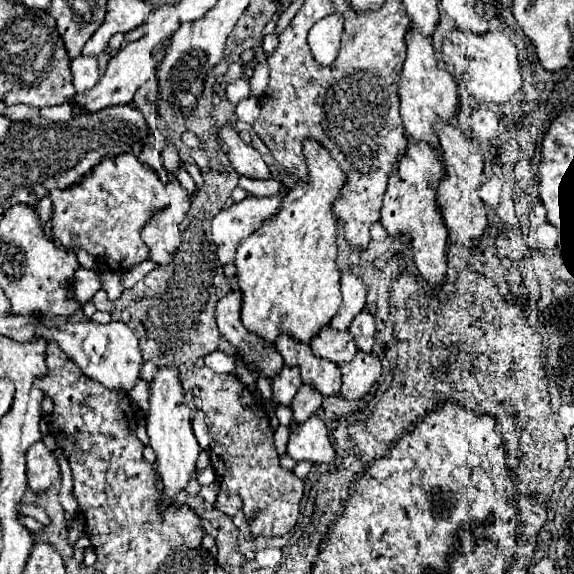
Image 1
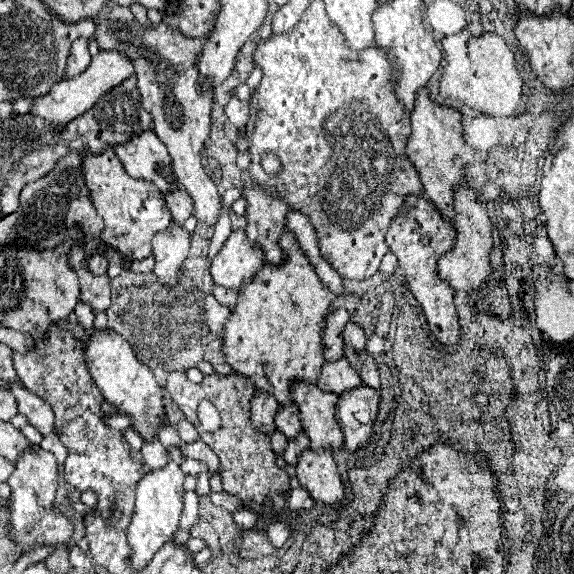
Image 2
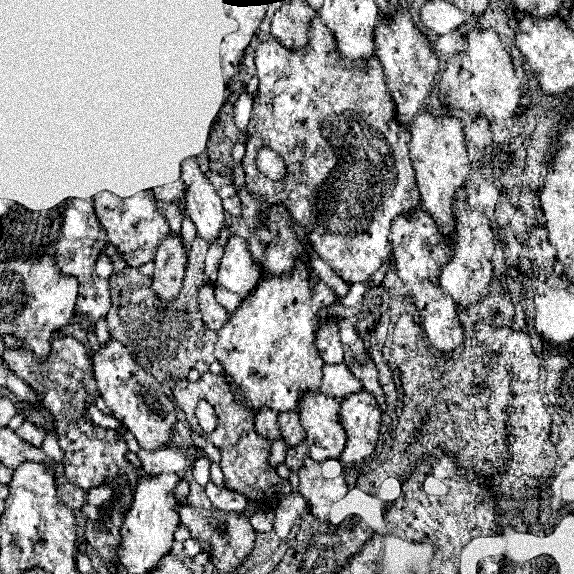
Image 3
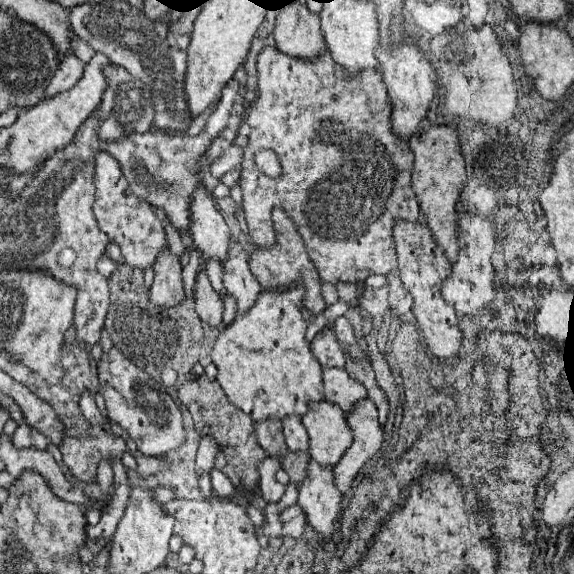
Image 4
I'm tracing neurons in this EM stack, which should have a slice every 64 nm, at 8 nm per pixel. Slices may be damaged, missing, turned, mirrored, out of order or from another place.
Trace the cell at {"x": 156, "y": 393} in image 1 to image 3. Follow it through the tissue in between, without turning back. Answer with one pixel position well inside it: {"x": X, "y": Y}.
{"x": 147, "y": 532}

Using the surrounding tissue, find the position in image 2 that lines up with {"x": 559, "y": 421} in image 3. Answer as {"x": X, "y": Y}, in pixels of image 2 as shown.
{"x": 559, "y": 421}

